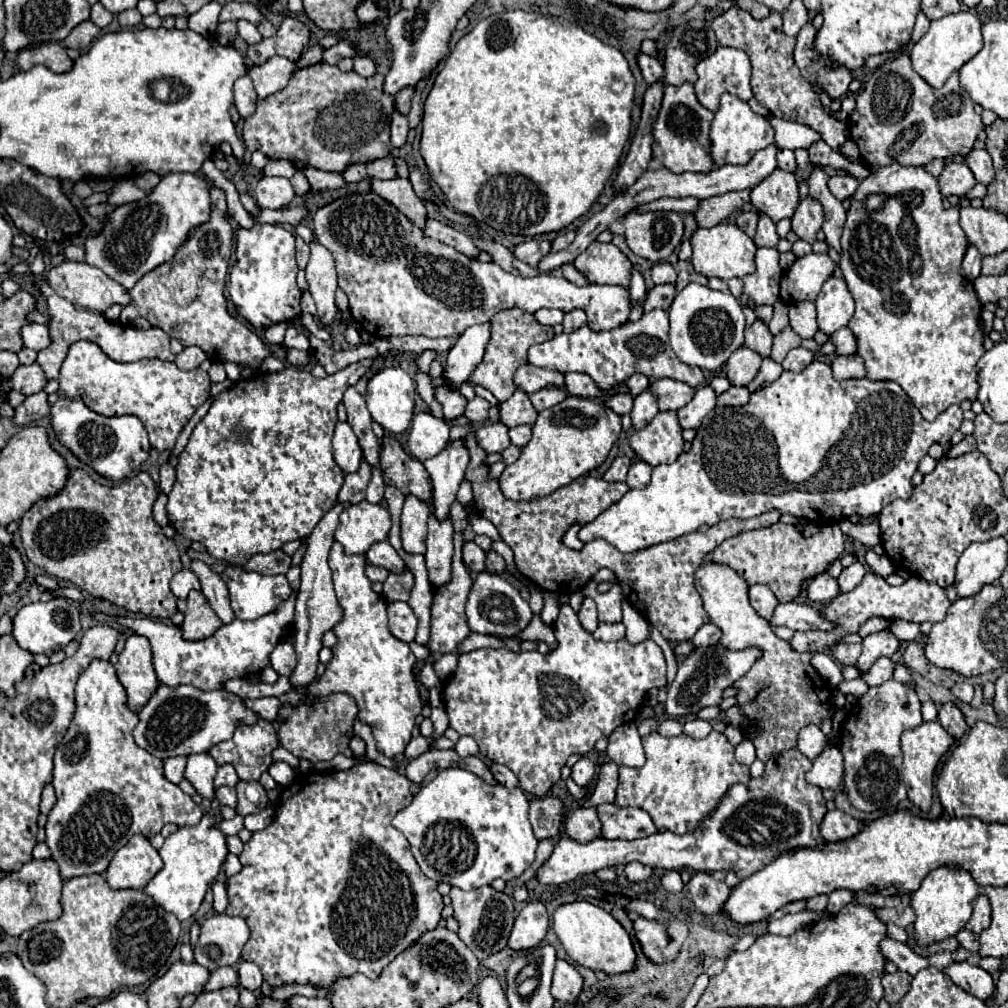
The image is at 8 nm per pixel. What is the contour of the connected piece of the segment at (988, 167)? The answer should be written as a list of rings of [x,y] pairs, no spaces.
[[[972,149],[970,155],[966,157],[966,163],[968,163],[968,167],[974,173],[978,183],[982,183],[982,185],[990,185],[992,183],[994,167],[992,167],[992,157],[988,155],[988,151]]]

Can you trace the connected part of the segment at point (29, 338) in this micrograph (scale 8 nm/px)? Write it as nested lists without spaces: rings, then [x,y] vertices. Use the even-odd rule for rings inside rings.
[[[26,323],[20,331],[20,337],[24,341],[24,347],[40,351],[46,349],[50,343],[50,335],[48,335],[48,327],[46,325],[38,325],[38,323]]]

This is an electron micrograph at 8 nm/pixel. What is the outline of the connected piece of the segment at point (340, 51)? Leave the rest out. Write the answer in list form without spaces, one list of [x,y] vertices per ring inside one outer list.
[[[340,41],[336,45],[332,45],[330,49],[324,51],[324,63],[330,63],[330,65],[336,65],[340,59],[344,57],[354,57],[356,55],[356,49],[352,47],[350,41]]]

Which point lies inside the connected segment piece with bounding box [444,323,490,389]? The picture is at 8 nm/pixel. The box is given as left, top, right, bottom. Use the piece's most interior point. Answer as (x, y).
(467, 353)

